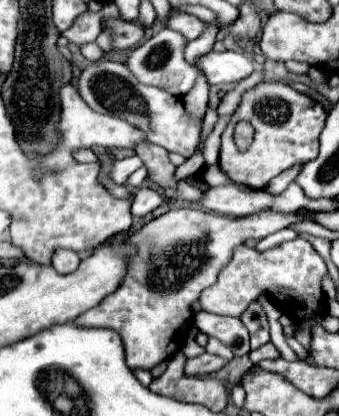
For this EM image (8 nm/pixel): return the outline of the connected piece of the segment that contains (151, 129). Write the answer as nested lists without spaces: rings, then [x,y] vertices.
[[[110,60],[92,62],[88,68],[80,72],[76,86],[84,102],[94,112],[128,120],[134,128],[146,134],[148,142],[162,146],[168,152],[178,152],[184,158],[190,158],[202,140],[202,120],[194,120],[188,116],[182,98],[176,98],[156,86],[140,84],[128,70],[128,66],[120,62]]]

